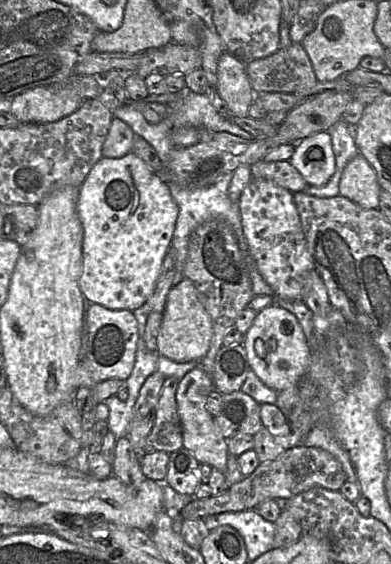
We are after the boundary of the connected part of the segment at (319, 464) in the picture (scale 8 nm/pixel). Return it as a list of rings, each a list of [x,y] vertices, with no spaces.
[[[302,444],[292,445],[277,459],[260,463],[249,476],[229,486],[221,495],[193,499],[177,513],[182,519],[204,519],[207,516],[224,512],[255,509],[259,503],[266,499],[283,498],[288,500],[314,487],[338,491],[346,481],[347,476],[341,462],[328,451]]]

